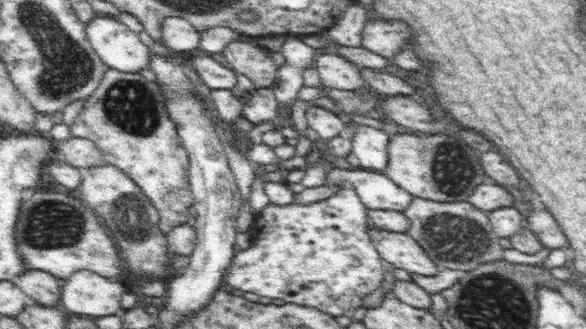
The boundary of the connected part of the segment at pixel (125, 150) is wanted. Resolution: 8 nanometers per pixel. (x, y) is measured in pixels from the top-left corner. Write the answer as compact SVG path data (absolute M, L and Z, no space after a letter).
M108 67L99 86L84 99L84 107L69 127L71 136L89 139L102 152L106 163L121 169L133 179L152 205L158 210L158 228L166 234L177 225L188 221L188 207L191 203L189 189L189 157L174 122L166 112L166 98L162 96L156 82L139 73L126 73Z

